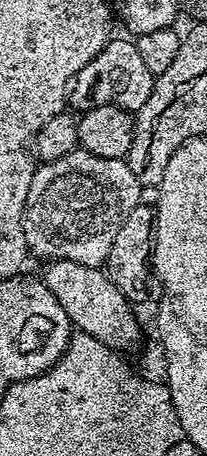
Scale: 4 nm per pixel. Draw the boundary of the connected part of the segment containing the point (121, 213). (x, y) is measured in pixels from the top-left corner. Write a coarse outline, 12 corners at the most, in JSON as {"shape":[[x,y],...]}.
{"shape":[[76,149],[35,170],[26,250],[101,268],[144,188]]}

